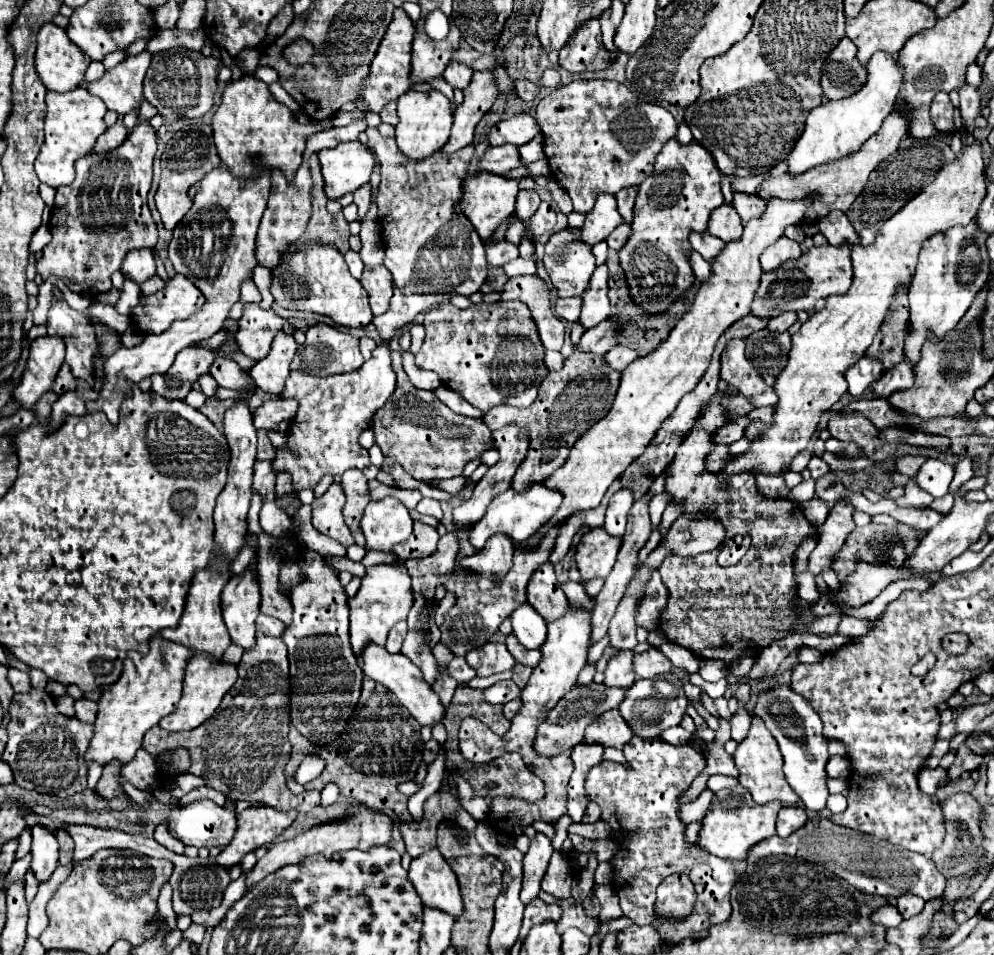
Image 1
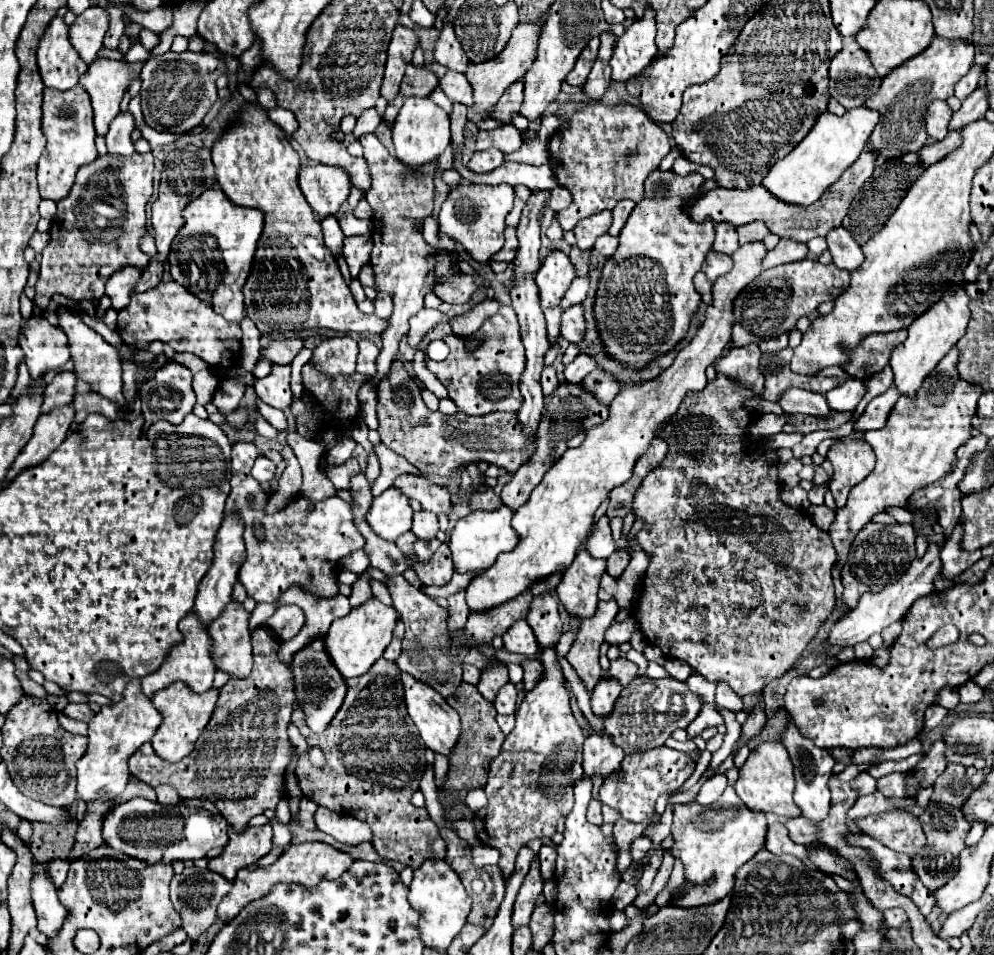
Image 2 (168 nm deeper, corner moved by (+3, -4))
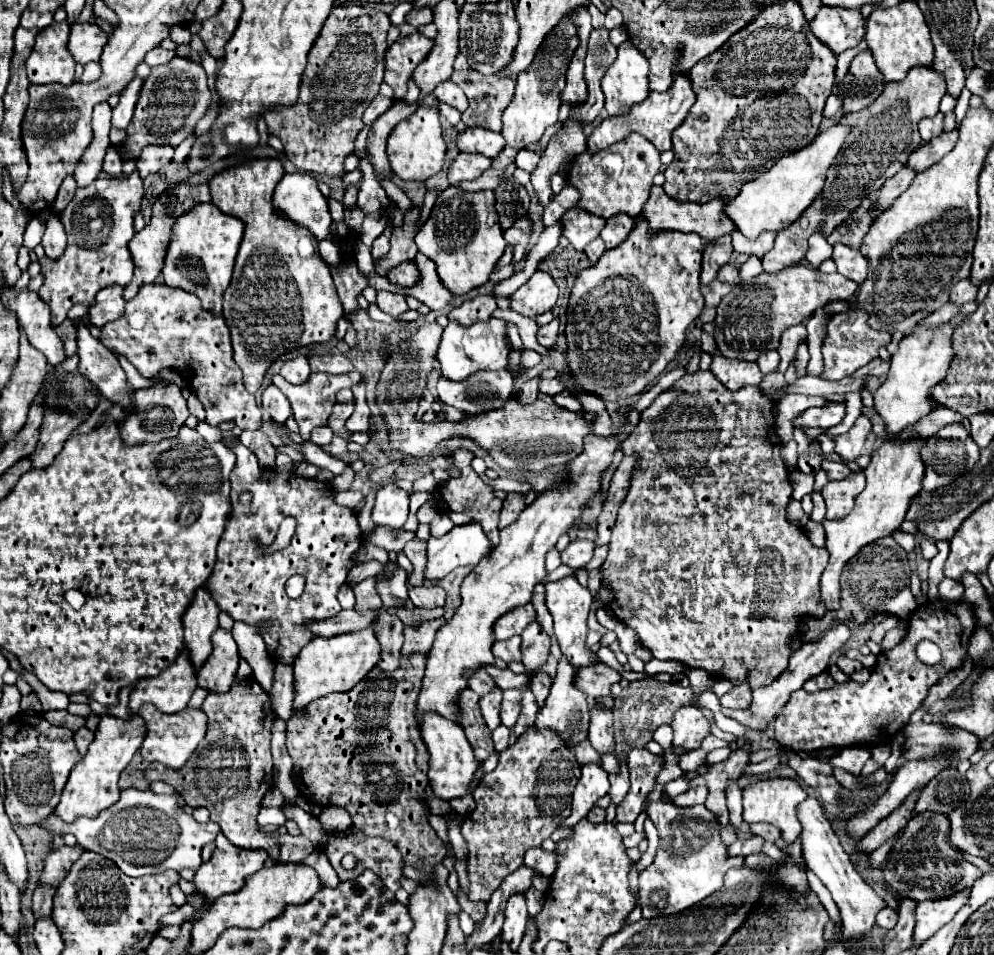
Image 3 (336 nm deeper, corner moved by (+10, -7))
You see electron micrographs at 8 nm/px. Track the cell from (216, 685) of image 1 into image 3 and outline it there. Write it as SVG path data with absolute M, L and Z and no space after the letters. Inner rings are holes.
M144 703L140 707L140 717L146 721L146 739L142 743L142 757L144 761L158 761L162 765L168 765L172 769L180 769L188 757L192 755L192 751L196 749L196 745L204 739L204 733L206 733L206 713L202 713L202 709L192 709L192 707L186 707L178 713L162 713L158 711L152 703Z

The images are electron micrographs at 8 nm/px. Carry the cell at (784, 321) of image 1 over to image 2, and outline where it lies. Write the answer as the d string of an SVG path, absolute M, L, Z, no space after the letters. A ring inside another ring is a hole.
M781 334L779 338L775 340L769 340L769 342L761 342L761 352L767 352L767 354L773 354L773 352L779 352L783 348L787 348L787 334Z

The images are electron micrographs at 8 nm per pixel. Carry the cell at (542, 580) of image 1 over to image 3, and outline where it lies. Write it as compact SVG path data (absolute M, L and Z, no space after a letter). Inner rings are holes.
M532 621L522 633L522 663L528 667L528 673L536 673L550 655L550 637L540 627L538 621Z

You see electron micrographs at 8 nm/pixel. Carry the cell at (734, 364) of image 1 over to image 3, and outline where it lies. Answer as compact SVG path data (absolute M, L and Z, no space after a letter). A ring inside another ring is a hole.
M714 355L710 371L728 389L740 389L746 385L760 385L760 381L762 381L762 373L758 369L758 363L754 363L754 361L726 359L722 355Z

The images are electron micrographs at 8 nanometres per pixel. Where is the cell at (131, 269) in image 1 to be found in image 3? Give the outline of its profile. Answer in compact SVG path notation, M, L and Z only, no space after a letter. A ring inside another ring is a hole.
M110 285L96 295L94 307L90 307L88 315L96 327L104 327L110 321L116 321L124 313L124 297L122 285Z

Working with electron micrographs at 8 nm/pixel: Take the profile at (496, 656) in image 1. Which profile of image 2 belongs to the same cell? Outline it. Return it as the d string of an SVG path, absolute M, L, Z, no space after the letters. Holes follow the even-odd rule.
M499 664L499 666L489 666L487 670L483 670L483 676L477 688L487 702L493 702L493 698L497 696L497 690L501 690L501 686L505 686L507 682L509 682L507 666Z

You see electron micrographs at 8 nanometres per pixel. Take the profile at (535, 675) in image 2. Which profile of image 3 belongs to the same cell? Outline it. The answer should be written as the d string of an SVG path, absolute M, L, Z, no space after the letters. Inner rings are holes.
M540 671L540 673L530 675L530 689L532 689L532 693L534 693L534 697L536 697L536 701L538 701L540 707L544 705L546 697L548 697L550 685L552 685L552 679L550 679L548 673L542 673Z

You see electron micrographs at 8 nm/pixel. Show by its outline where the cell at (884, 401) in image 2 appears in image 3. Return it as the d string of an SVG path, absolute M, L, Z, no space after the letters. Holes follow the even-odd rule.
M860 415L848 433L834 437L836 453L842 459L846 459L846 461L854 461L862 453L864 441L866 441L866 437L868 437L870 431L872 431L870 417L868 415Z

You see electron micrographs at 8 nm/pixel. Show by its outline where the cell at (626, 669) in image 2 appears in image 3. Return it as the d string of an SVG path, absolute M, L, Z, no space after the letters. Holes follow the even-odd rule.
M588 665L578 671L578 687L594 699L612 695L616 683L620 683L620 673L608 665Z

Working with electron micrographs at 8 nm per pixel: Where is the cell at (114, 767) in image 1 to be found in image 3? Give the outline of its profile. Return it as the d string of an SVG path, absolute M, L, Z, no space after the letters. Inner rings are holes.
M74 845L74 847L58 847L54 849L48 857L46 857L46 867L40 875L40 883L48 883L48 885L60 885L62 879L66 877L66 873L70 871L70 867L80 859L80 855L84 853L82 845Z

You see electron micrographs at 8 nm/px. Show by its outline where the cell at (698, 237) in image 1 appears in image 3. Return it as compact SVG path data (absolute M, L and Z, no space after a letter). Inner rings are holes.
M730 263L722 265L722 269L718 271L718 281L728 281L728 283L736 283L738 281L738 269Z

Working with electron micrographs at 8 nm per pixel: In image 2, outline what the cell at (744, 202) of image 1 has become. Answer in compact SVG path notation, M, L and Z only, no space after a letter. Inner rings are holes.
M751 222L739 226L737 232L739 232L739 244L747 244L747 242L761 242L769 234L769 228L763 222Z

